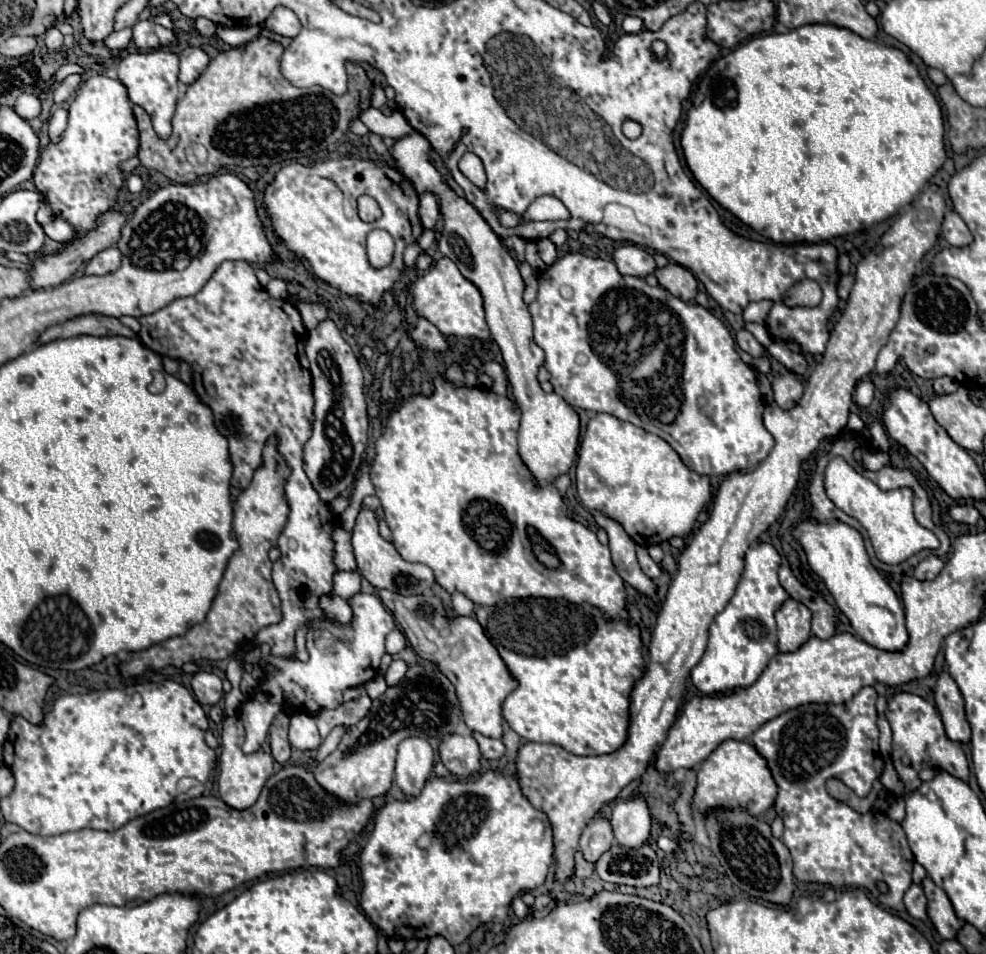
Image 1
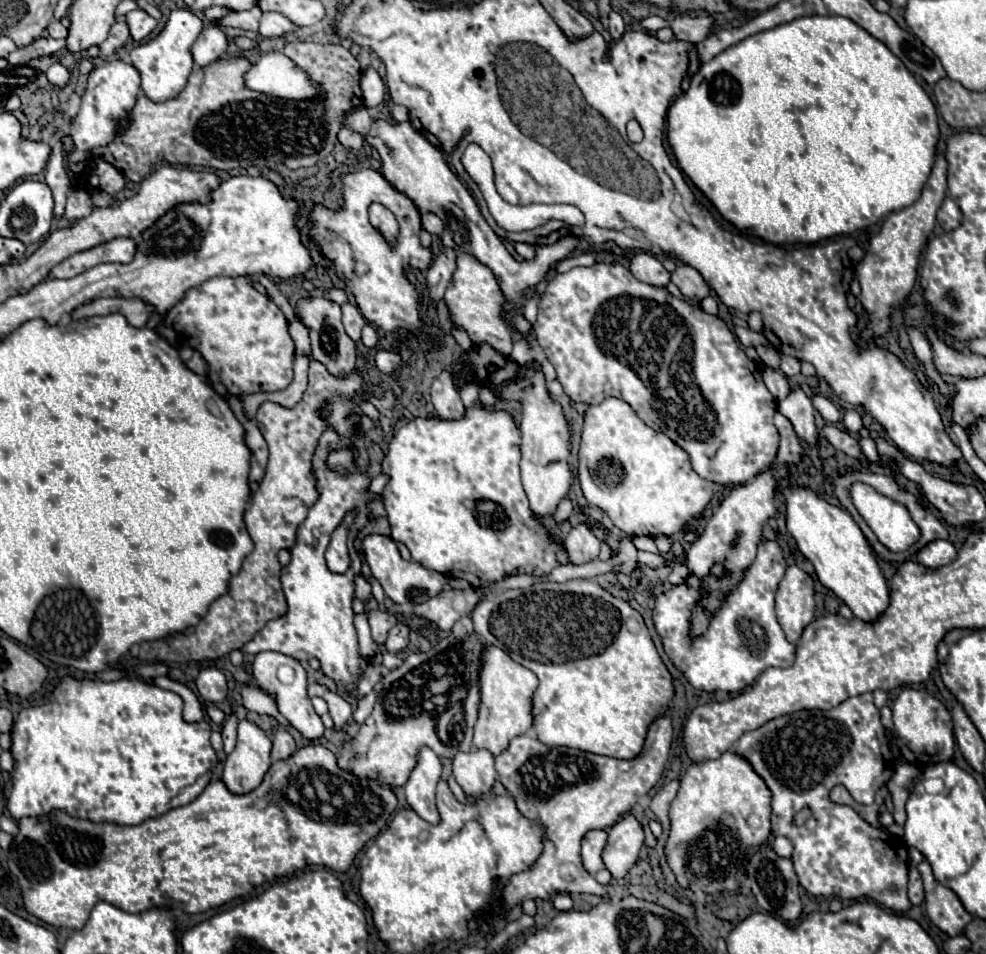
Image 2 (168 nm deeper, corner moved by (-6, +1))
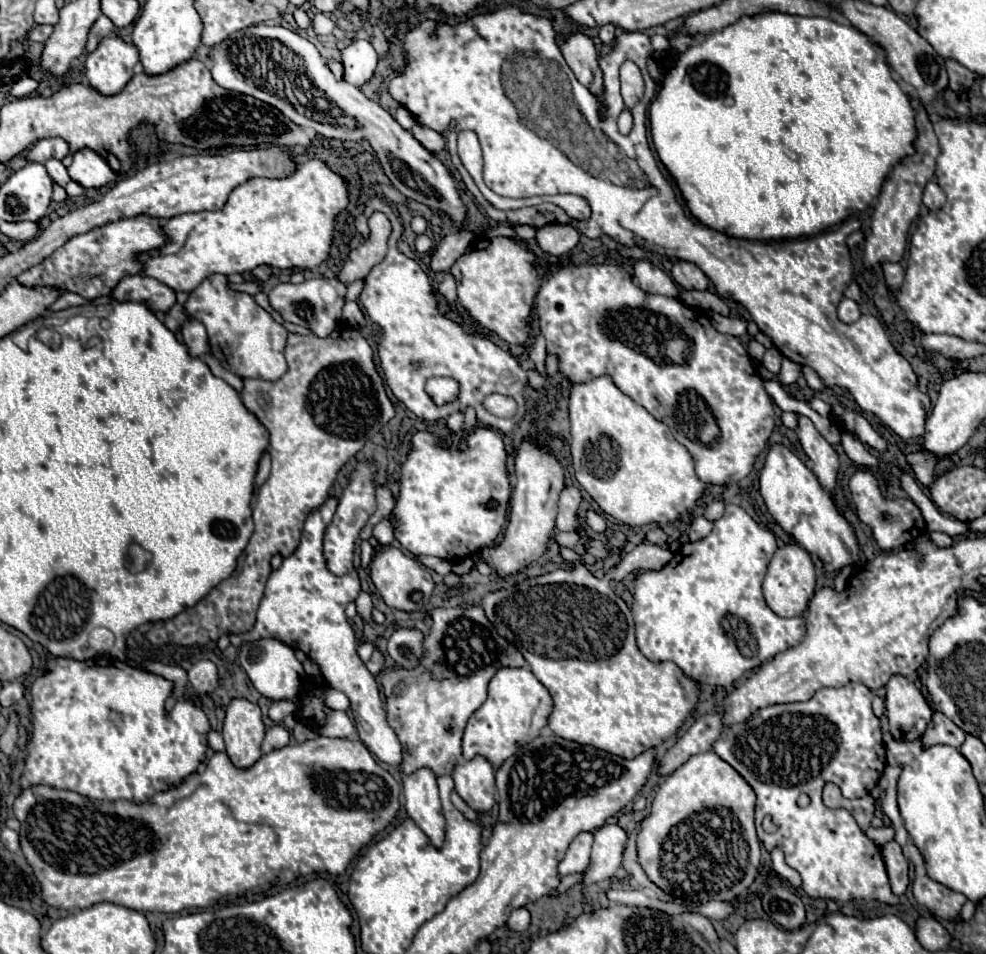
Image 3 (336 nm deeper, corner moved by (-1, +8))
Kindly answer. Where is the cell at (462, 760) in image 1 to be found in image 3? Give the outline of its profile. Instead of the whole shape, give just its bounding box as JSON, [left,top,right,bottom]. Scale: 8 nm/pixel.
[451,755,495,811]

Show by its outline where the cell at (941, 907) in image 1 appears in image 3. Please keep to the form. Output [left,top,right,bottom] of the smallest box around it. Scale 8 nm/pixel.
[903,841,967,923]

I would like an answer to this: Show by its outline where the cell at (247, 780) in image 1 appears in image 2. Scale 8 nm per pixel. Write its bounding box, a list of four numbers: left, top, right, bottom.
[222,722,270,794]

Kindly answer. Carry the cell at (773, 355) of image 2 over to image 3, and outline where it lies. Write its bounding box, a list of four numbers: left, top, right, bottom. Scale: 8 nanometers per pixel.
[763,347,783,373]

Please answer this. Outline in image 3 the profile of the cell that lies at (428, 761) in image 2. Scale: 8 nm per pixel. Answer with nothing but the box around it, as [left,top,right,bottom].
[403,767,445,847]

